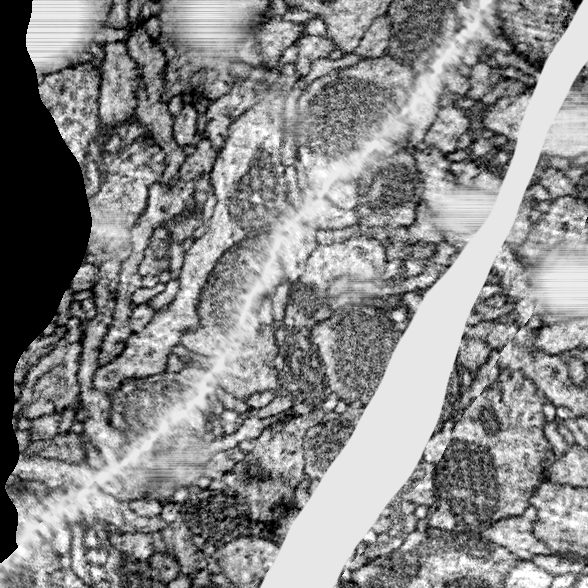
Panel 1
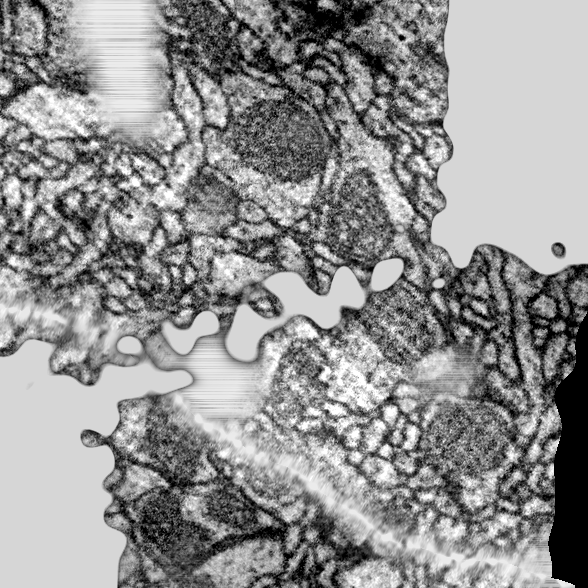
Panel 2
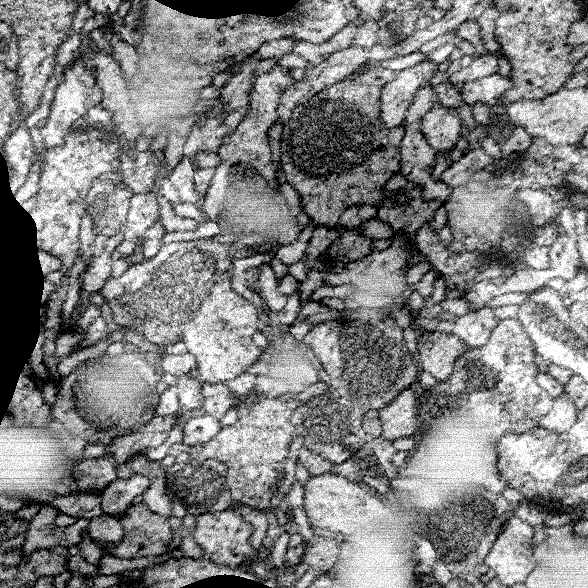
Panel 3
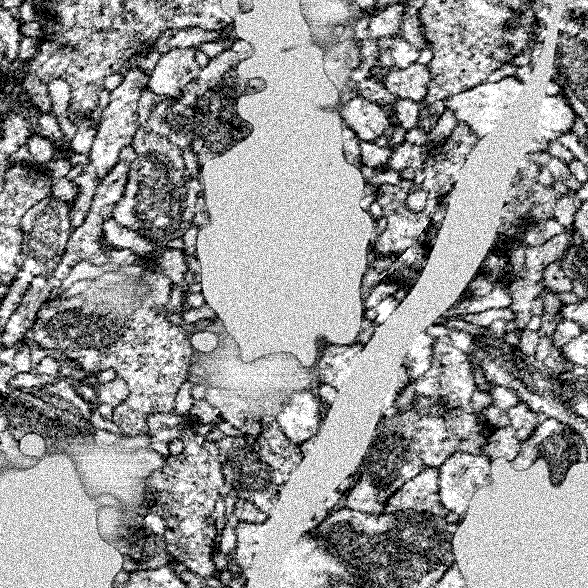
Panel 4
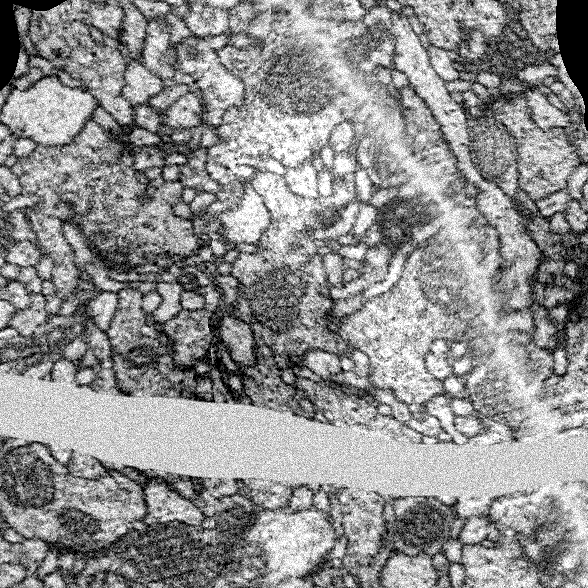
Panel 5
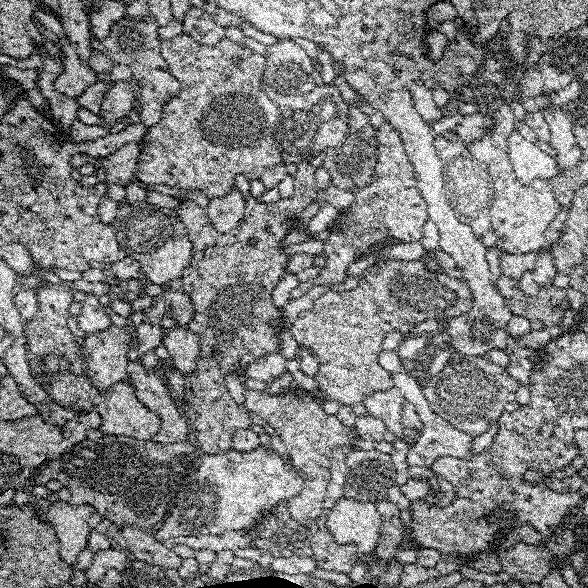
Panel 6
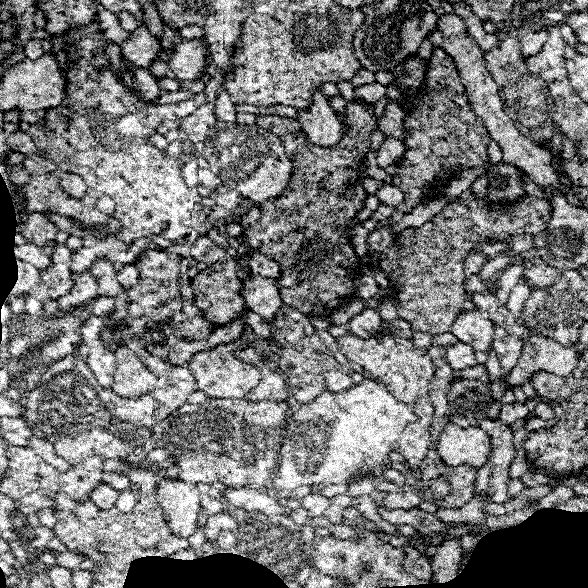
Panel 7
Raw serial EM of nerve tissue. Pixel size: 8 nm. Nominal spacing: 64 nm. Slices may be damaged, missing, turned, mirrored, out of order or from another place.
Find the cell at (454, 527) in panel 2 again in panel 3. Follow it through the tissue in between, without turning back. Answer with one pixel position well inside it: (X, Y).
(117, 498)

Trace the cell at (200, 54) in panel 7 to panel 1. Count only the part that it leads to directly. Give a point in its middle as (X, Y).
(453, 122)

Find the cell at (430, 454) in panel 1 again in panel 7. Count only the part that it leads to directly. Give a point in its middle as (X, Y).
(261, 294)

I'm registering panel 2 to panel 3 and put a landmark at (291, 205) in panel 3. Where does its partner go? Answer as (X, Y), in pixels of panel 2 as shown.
(317, 203)

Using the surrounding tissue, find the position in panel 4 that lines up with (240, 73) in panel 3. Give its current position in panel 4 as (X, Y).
(144, 61)

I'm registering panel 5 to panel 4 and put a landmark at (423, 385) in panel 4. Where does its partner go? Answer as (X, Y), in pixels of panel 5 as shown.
(153, 334)

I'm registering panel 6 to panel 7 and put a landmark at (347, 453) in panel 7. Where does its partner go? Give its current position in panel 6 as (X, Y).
(242, 507)

